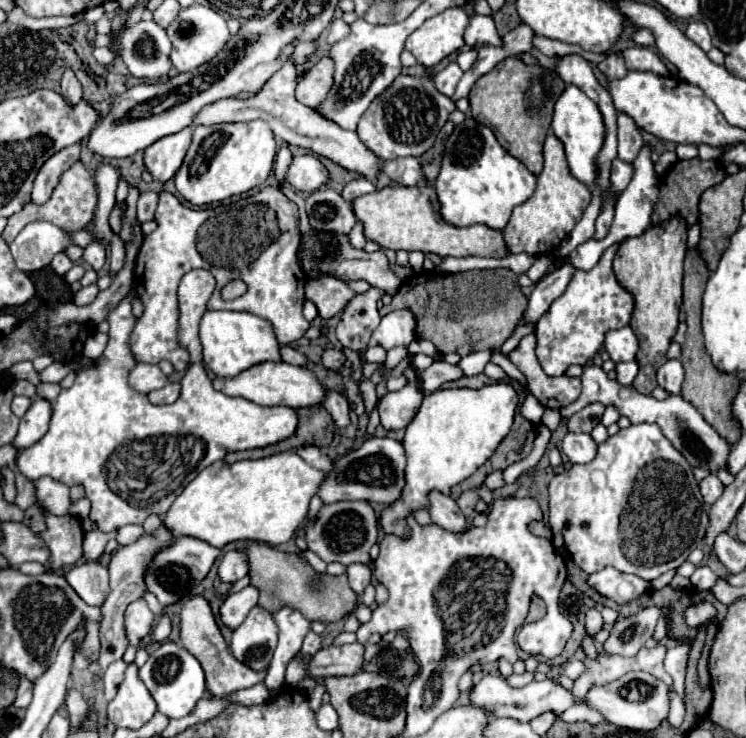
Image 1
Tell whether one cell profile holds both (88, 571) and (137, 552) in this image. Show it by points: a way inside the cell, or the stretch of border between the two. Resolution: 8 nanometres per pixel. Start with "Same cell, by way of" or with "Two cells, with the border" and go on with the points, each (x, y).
Two cells, with the border (100, 607), (103, 605), (105, 598), (109, 595), (110, 592), (109, 573), (106, 564)

